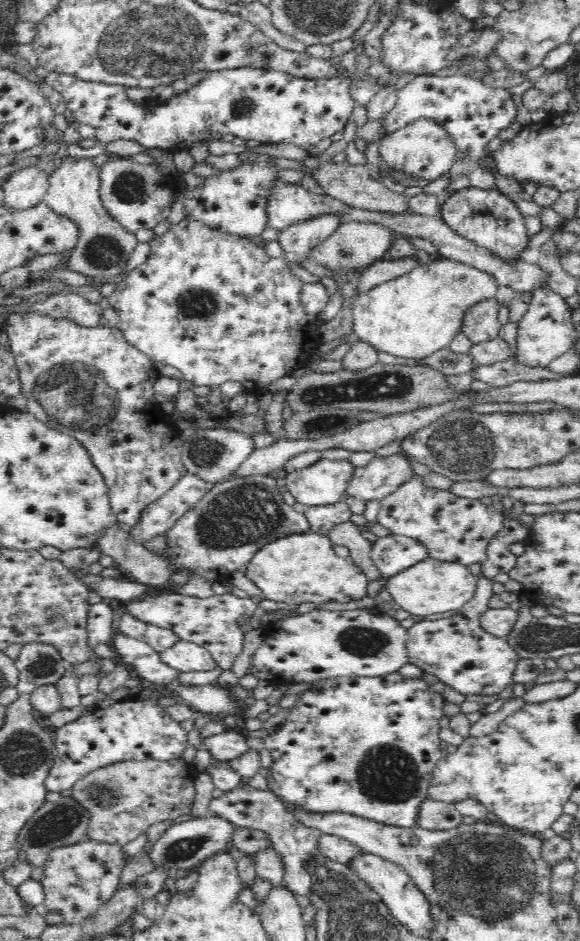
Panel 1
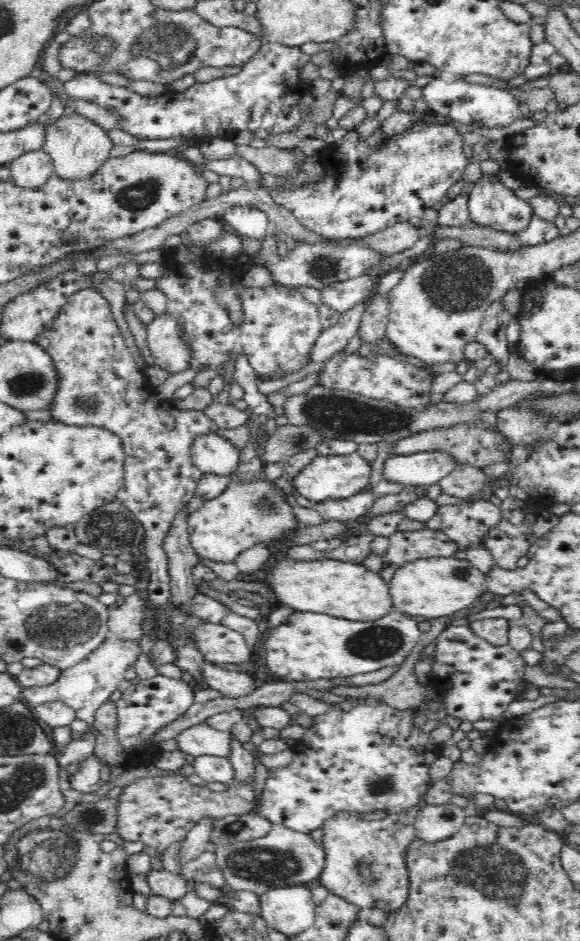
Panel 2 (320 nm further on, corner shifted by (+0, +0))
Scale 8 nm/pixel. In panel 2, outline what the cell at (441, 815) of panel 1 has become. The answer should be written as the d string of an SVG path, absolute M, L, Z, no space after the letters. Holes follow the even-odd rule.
M423 804L416 814L415 836L427 842L438 842L452 836L463 828L466 816L456 804Z

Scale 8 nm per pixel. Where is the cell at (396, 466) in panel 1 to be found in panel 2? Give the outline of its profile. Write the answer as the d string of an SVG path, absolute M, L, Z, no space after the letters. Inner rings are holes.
M430 451L392 455L384 461L384 478L406 488L428 487L442 480L456 466L445 452Z

